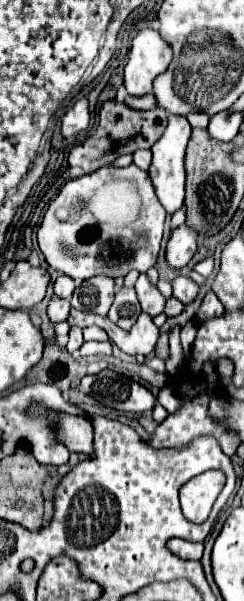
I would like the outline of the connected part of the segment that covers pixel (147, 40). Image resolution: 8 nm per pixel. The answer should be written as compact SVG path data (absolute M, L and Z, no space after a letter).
M140 31L132 41L128 63L124 69L124 87L128 95L142 97L152 93L152 81L166 71L170 61L172 49L158 35L158 31Z

